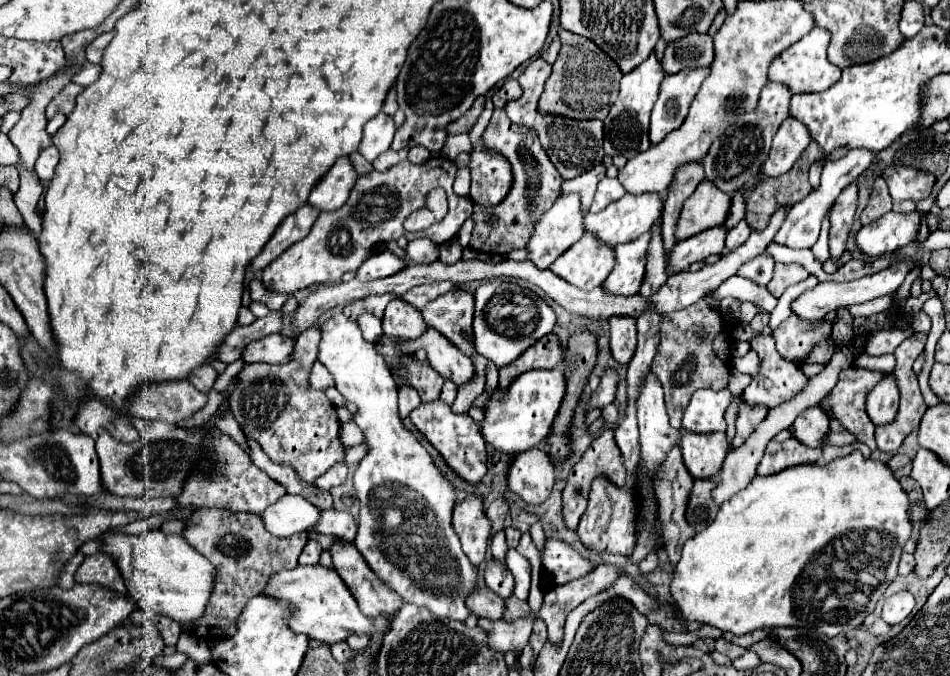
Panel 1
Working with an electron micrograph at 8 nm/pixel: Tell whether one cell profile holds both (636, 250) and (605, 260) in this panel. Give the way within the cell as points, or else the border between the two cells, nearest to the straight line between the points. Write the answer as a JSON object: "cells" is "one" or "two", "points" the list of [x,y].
{"cells":"two","points":[[603,285],[604,281],[606,281],[608,275],[611,273],[611,270],[616,266],[616,254],[614,251],[614,246]]}

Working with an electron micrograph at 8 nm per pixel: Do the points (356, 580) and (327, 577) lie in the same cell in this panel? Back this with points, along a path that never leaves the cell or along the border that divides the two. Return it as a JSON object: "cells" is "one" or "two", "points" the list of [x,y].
{"cells":"two","points":[[333,567],[337,569],[338,575],[342,577],[348,589],[350,589],[356,601],[358,601],[361,610],[367,616],[372,617]]}

